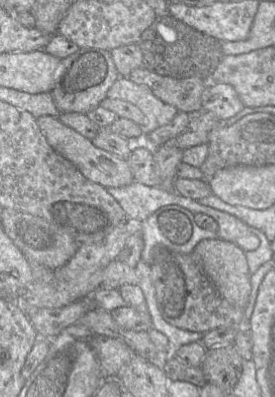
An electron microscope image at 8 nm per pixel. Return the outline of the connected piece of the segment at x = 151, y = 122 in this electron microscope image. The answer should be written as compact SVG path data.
M119 77L107 92L107 98L121 99L138 107L145 116L143 135L164 126L178 110L157 98L145 85L138 85L126 77Z

